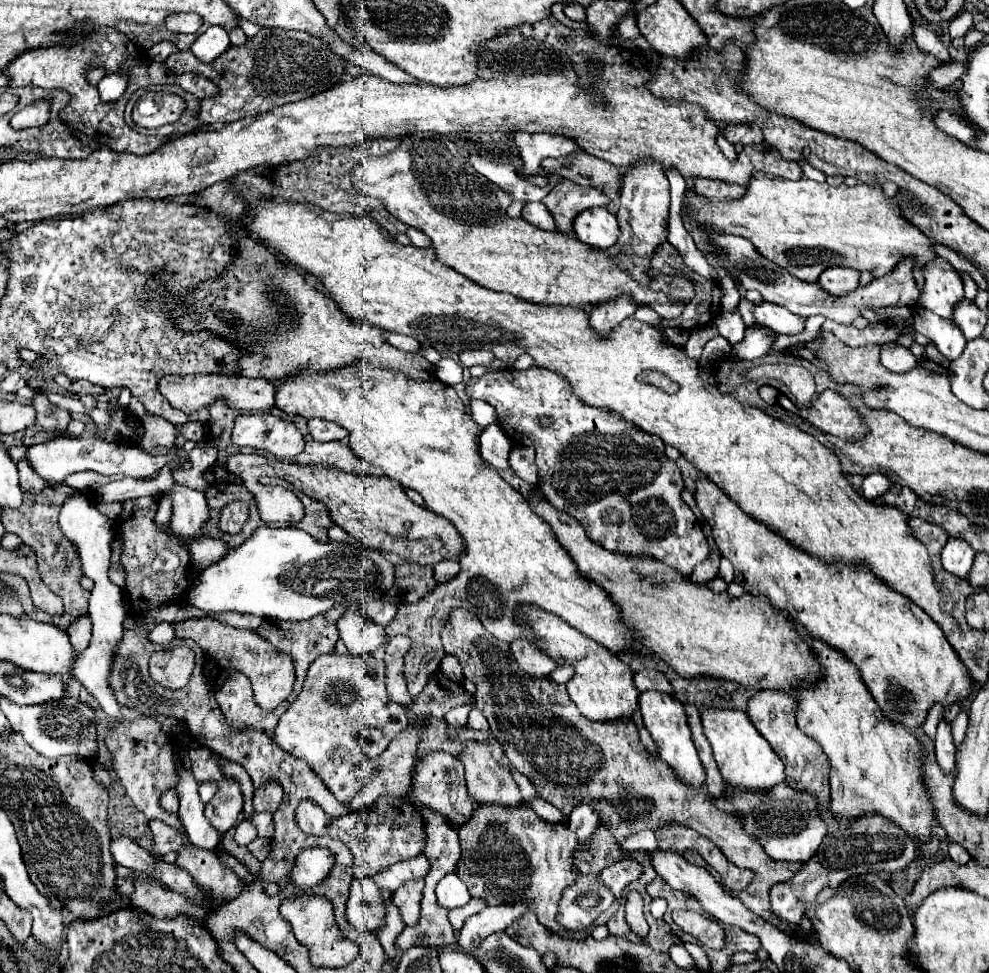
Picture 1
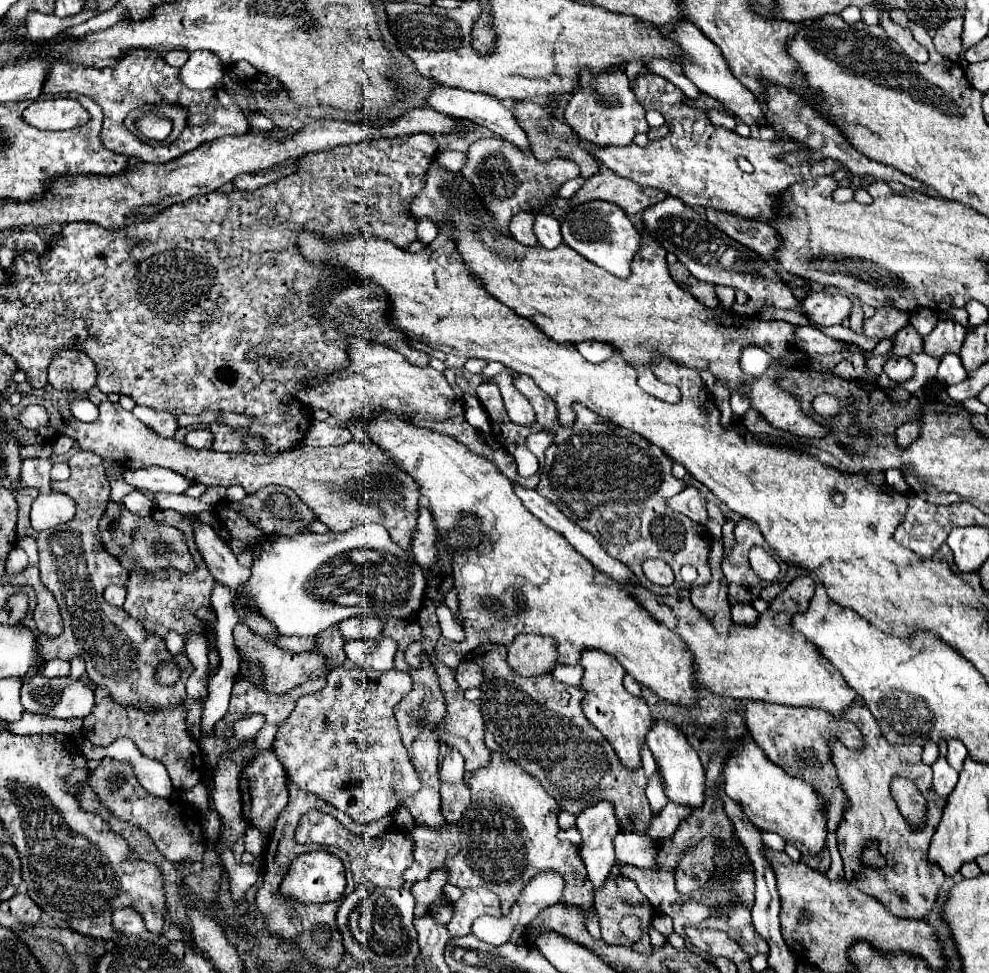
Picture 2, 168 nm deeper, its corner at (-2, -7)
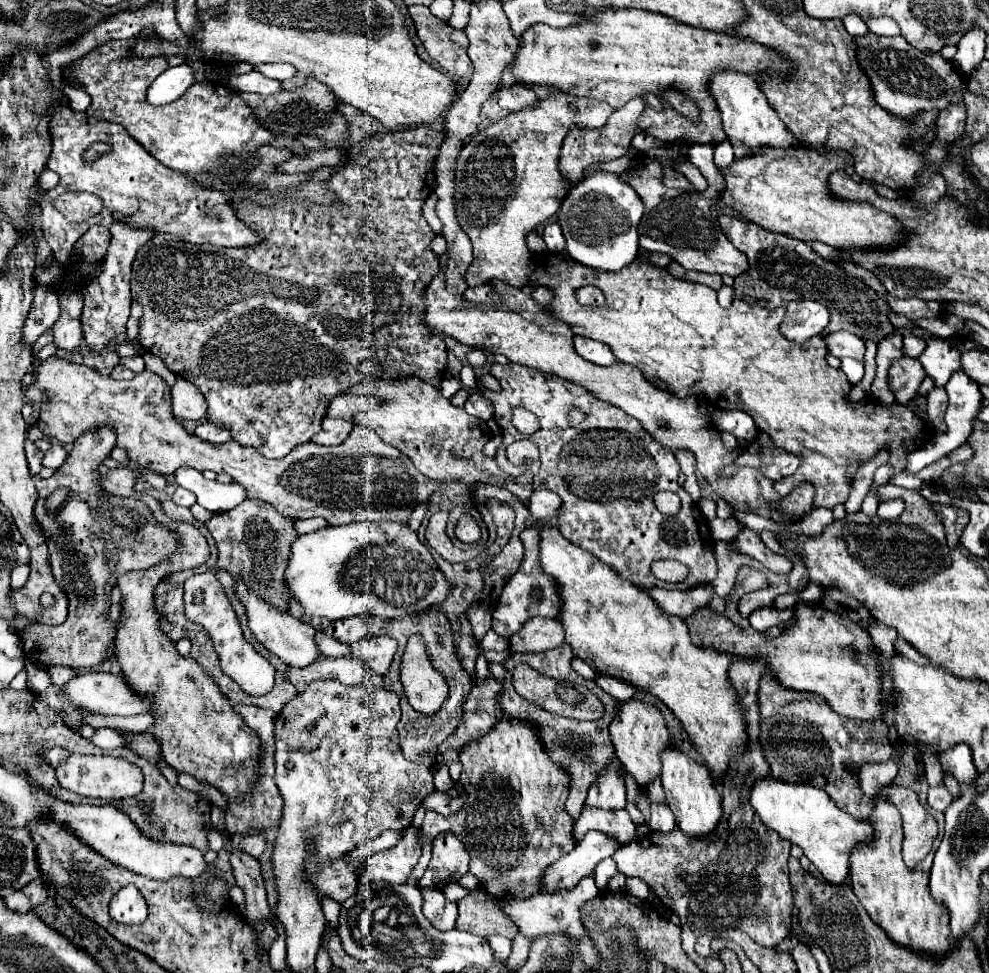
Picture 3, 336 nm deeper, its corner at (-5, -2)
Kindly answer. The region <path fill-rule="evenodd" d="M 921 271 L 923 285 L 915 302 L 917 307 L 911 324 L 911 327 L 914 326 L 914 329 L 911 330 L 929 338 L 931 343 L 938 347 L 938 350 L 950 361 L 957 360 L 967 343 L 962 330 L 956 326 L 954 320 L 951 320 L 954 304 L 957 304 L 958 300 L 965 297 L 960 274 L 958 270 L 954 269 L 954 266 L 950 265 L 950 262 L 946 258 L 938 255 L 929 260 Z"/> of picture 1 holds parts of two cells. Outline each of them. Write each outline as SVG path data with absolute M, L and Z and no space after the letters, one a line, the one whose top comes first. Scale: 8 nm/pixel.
M934 256L921 269L923 285L915 305L942 318L951 318L954 304L965 297L958 270L942 256Z
M916 307L911 324L911 327L913 326L912 332L929 338L950 361L957 360L964 351L966 338L951 318L938 317L929 310Z

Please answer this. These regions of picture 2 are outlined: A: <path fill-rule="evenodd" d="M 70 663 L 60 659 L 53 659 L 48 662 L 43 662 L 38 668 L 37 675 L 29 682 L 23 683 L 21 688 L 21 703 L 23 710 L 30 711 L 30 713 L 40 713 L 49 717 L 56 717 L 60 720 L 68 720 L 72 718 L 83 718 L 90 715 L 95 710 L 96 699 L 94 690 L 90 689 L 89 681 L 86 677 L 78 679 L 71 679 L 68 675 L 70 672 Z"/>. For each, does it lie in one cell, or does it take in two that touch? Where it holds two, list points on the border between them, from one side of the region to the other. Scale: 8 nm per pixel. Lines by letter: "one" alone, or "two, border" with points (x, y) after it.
A: two, border (37, 674), (47, 677), (67, 676)

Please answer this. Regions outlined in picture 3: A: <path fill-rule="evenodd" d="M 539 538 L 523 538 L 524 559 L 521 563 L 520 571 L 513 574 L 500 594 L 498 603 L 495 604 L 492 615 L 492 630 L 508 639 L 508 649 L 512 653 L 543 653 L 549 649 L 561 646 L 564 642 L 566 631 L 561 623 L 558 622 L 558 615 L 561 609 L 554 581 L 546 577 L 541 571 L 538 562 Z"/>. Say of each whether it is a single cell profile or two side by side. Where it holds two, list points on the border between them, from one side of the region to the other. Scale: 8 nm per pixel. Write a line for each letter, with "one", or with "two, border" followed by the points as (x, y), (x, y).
A: two, border (557, 618), (530, 617), (508, 639)

